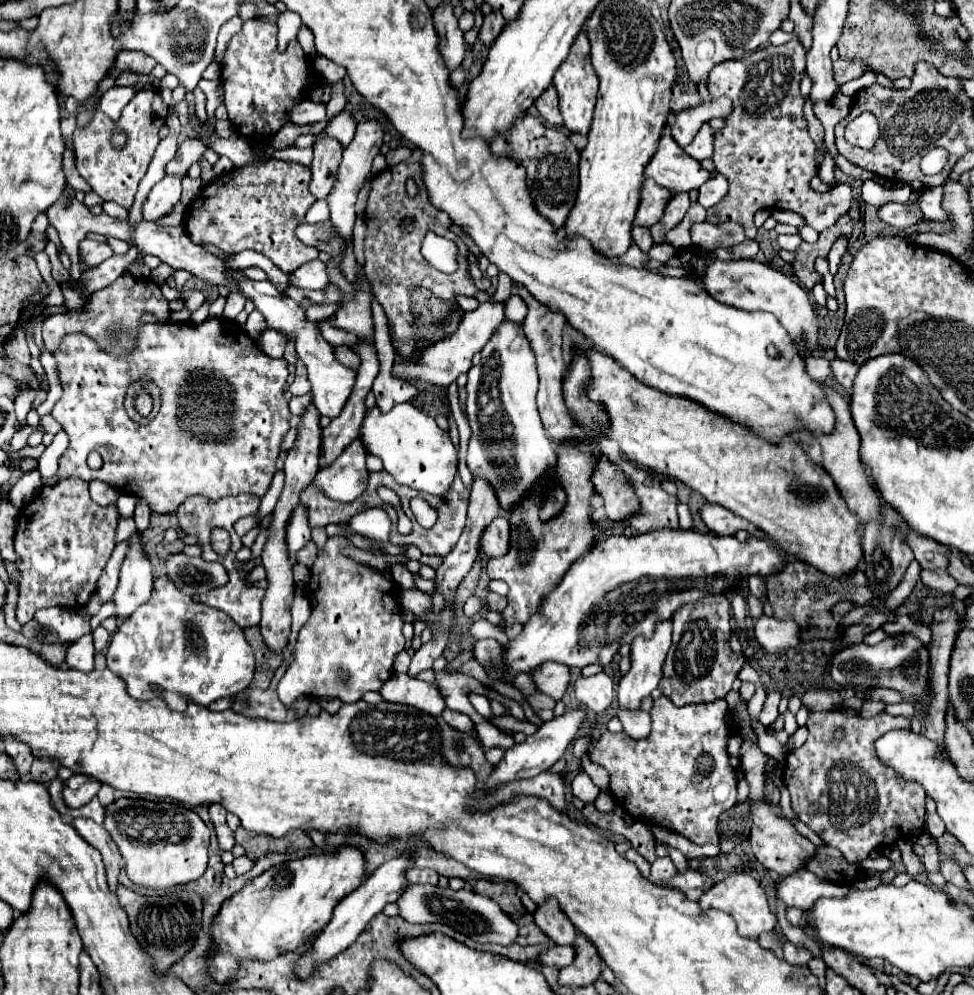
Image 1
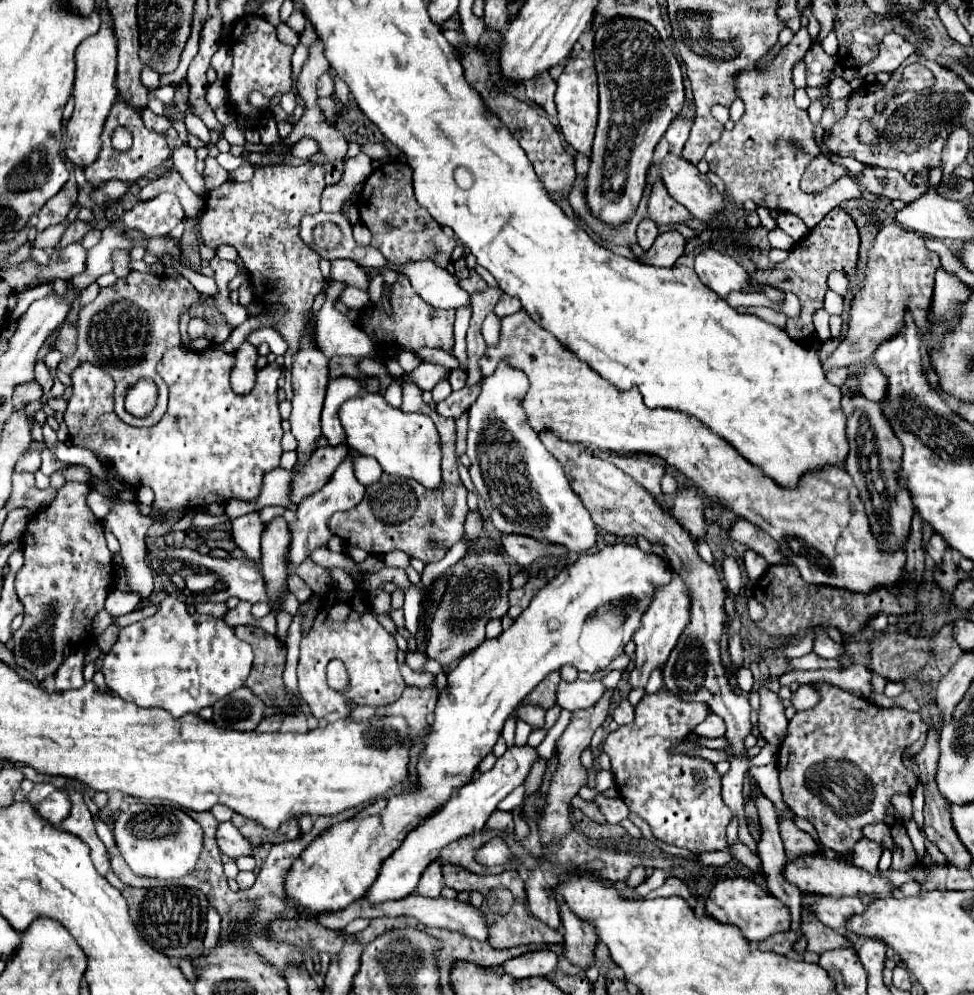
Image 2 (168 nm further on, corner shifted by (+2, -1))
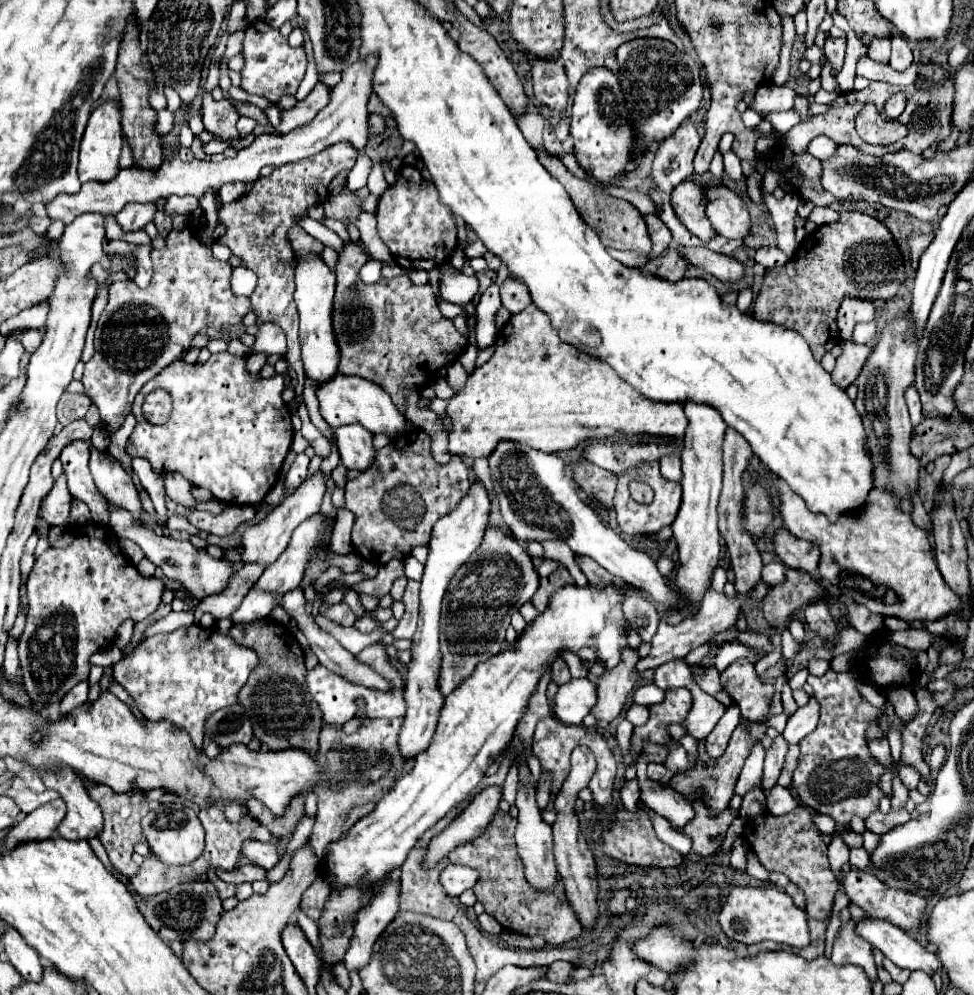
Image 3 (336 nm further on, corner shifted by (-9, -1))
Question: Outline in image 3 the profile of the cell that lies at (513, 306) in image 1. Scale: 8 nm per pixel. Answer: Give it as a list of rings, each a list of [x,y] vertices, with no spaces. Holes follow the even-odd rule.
[[[506,278],[500,284],[500,298],[502,298],[502,306],[508,308],[510,314],[520,312],[524,306],[528,306],[532,302],[528,288],[512,278]]]

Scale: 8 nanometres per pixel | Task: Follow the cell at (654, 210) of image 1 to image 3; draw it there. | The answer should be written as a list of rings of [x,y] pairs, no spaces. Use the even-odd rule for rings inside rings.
[[[684,180],[684,184],[678,184],[672,190],[672,208],[678,220],[700,240],[708,242],[710,238],[716,236],[716,230],[712,228],[710,220],[704,214],[700,184],[692,180]]]

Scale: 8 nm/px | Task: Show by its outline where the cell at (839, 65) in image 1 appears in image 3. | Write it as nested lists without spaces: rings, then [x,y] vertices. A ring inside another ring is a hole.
[[[816,44],[804,52],[804,58],[806,58],[808,62],[816,62],[816,64],[824,64],[824,62],[826,62],[824,48],[820,48],[820,46],[816,46]]]

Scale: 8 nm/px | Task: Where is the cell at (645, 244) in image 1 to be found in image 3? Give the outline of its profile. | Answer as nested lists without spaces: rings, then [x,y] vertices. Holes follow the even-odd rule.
[[[654,214],[644,216],[646,226],[648,226],[648,234],[652,238],[652,252],[656,252],[656,256],[660,256],[666,248],[672,246],[672,236],[668,232],[668,228],[664,228],[664,224],[660,224],[660,218]]]

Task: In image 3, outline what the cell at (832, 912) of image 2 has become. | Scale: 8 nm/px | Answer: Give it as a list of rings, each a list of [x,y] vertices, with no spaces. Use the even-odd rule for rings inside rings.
[[[864,916],[856,922],[856,934],[860,934],[866,942],[878,948],[886,958],[890,958],[896,966],[908,970],[922,970],[926,974],[934,974],[940,966],[938,958],[922,948],[910,934],[886,920],[876,920],[872,916]]]

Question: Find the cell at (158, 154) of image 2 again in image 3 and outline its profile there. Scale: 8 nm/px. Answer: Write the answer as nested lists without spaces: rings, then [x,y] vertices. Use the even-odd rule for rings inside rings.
[[[124,136],[124,144],[122,144],[122,156],[120,156],[120,162],[118,162],[118,166],[120,168],[130,168],[130,166],[134,166],[136,162],[134,162],[134,156],[132,156],[132,148],[130,148],[130,144],[128,144],[128,138]]]

